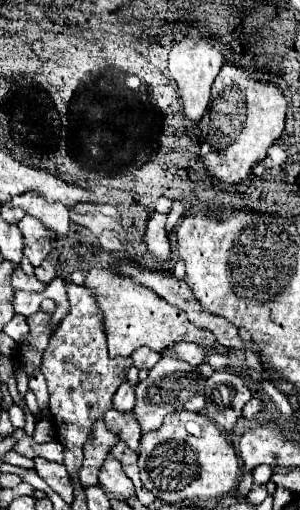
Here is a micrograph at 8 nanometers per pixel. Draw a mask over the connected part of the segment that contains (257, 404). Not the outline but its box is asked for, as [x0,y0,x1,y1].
[242,397,264,419]

